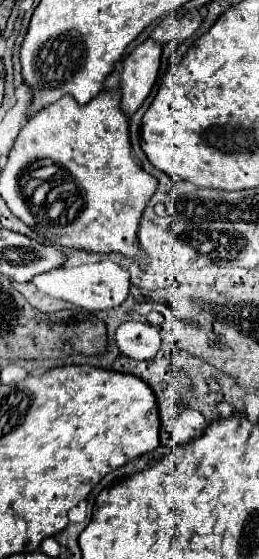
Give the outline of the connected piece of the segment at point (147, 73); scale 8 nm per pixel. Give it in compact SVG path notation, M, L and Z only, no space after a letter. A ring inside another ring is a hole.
M146 40L138 44L126 58L120 74L120 108L126 116L132 116L150 94L162 56L162 44Z

